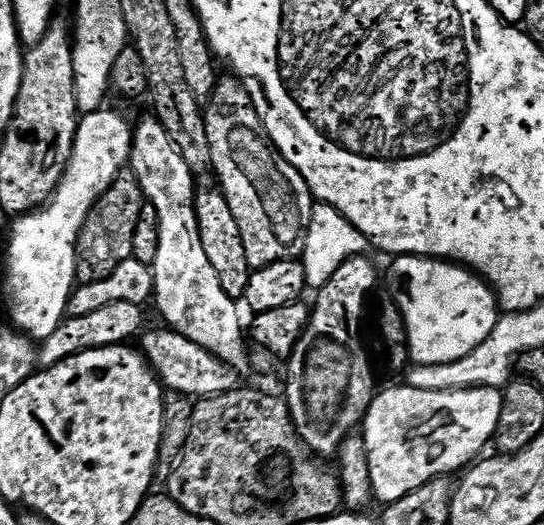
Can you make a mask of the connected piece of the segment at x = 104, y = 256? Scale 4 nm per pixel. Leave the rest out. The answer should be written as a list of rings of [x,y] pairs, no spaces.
[[[120,176],[103,200],[92,209],[87,224],[83,226],[83,235],[79,239],[79,262],[75,279],[79,285],[97,283],[105,275],[113,275],[121,263],[133,257],[133,231],[141,219],[145,208],[143,188],[130,176]]]

